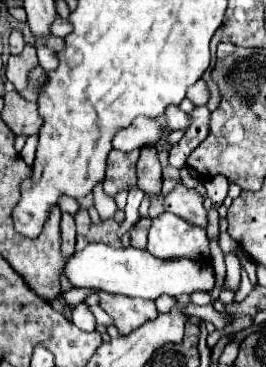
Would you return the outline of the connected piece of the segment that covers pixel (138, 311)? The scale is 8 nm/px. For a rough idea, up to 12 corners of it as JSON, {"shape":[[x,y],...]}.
{"shape":[[99,295],[121,335],[157,317],[155,301]]}

